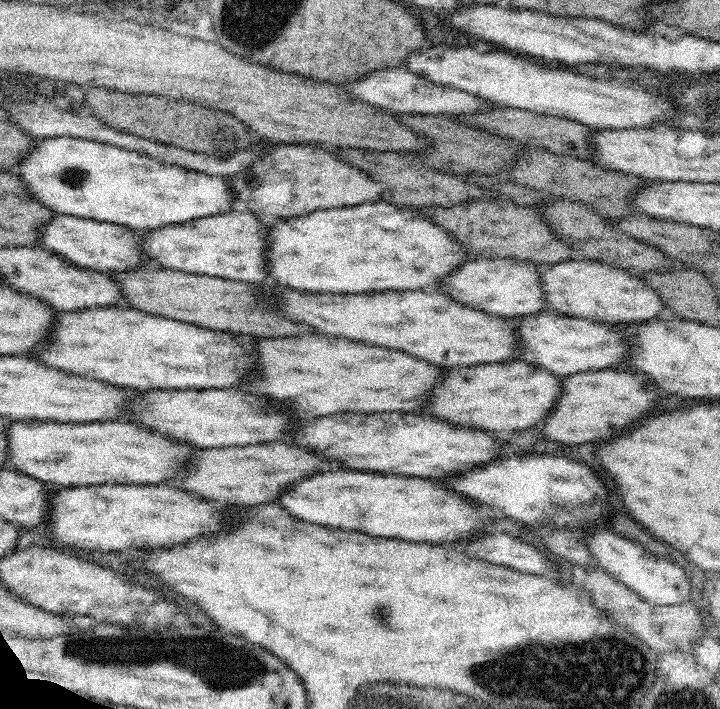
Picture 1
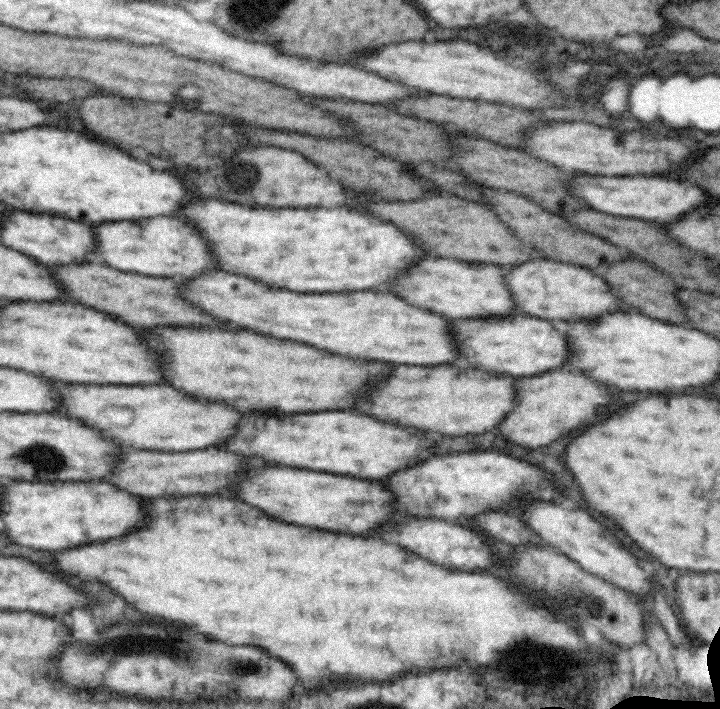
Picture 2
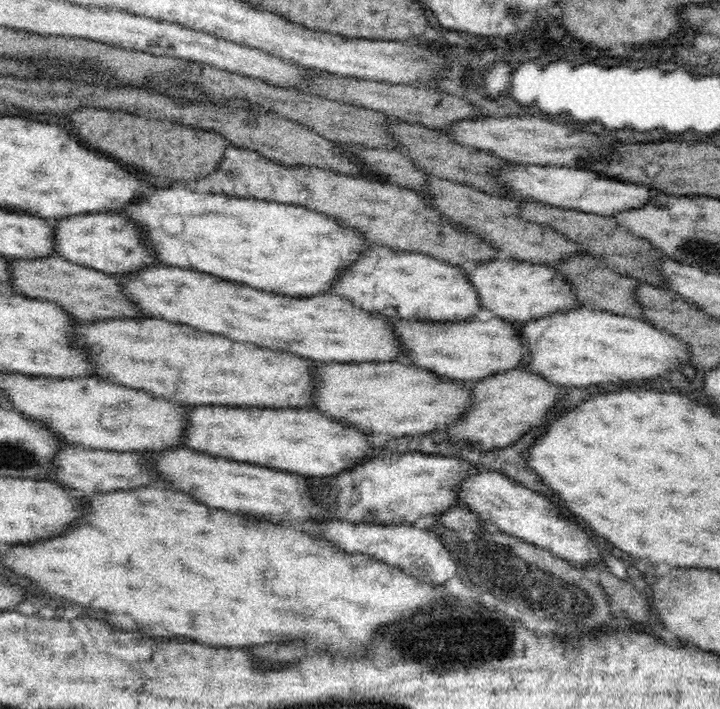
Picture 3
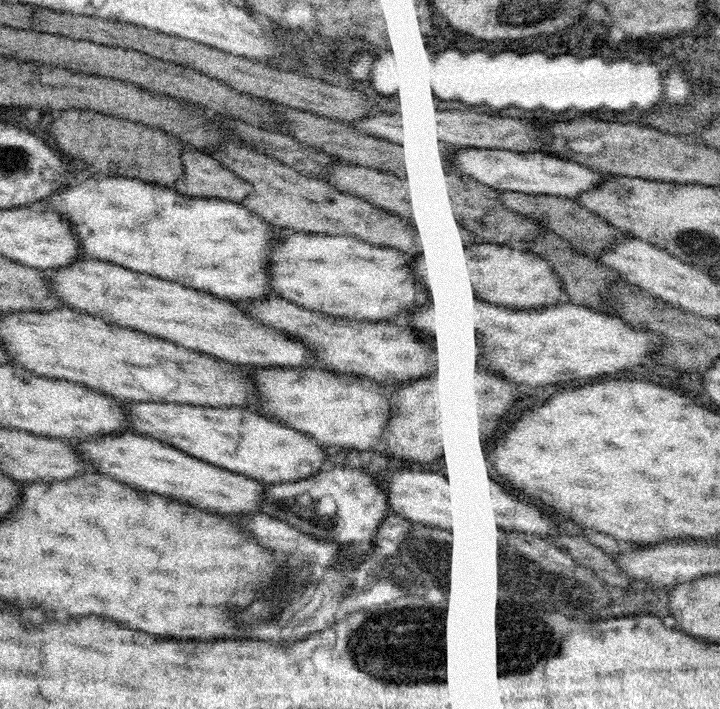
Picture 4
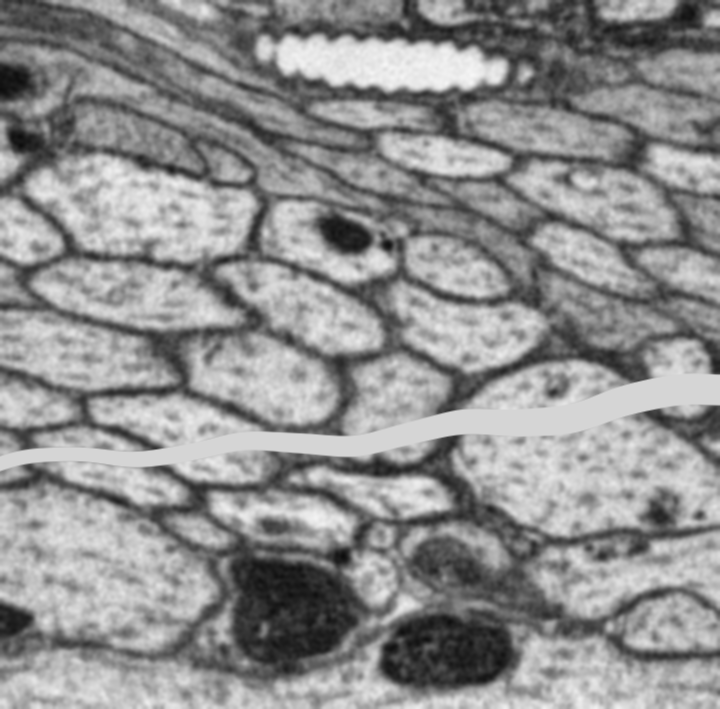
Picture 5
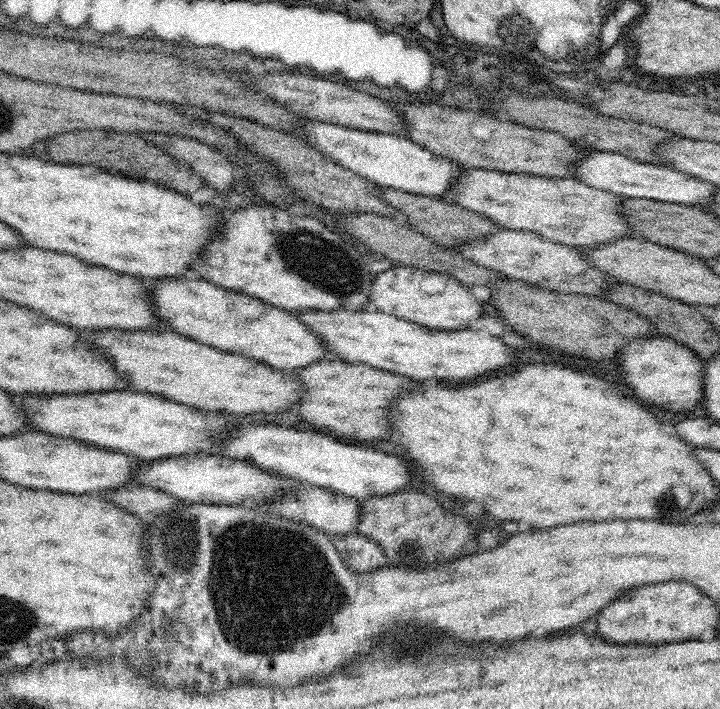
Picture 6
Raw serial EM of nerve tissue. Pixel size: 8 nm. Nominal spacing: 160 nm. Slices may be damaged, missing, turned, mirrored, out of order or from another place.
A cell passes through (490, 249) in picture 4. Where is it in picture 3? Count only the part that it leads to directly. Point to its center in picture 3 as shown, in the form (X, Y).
(521, 292)

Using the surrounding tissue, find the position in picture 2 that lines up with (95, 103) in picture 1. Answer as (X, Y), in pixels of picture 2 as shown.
(95, 103)

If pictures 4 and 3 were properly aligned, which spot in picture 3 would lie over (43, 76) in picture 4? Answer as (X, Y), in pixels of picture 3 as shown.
(54, 81)

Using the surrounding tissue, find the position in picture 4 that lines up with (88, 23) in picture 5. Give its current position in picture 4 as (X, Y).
(68, 46)

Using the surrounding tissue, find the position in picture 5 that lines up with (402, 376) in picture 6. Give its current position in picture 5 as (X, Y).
(396, 361)

